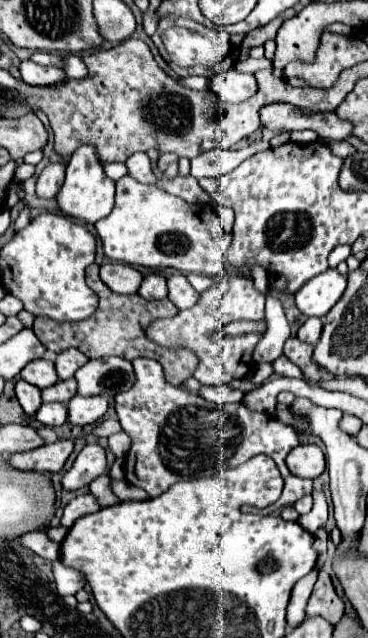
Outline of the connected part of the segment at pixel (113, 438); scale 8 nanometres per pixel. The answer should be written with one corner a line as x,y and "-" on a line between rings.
125,431
109,435
109,449
115,453
115,457
119,457
119,459
125,457
127,451
131,449
131,437

